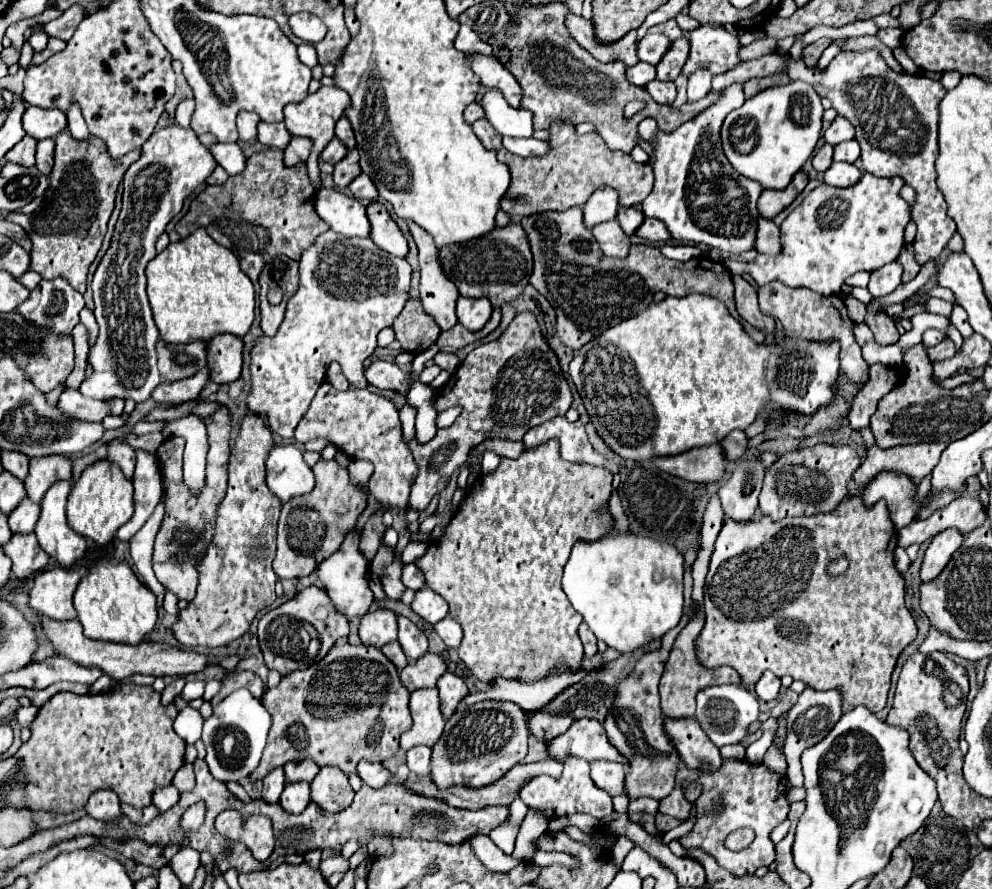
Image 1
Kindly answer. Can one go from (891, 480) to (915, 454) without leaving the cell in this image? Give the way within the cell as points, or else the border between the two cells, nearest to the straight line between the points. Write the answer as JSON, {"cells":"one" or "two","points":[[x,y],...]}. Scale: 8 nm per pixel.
{"cells":"two","points":[[852,480],[860,486],[865,486],[881,471],[897,471],[897,473],[907,474],[918,484]]}

